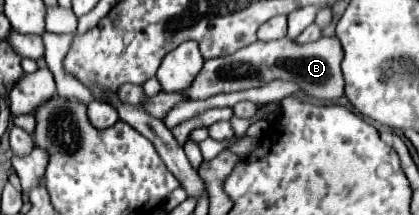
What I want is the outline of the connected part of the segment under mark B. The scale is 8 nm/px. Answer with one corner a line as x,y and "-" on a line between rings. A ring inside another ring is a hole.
323,36
309,44
299,44
289,38
281,38
273,42
257,40
251,46
237,50
233,56
207,60
199,76
185,90
185,96
201,100
221,92
259,88
269,84
271,80
285,80
285,82
295,82
301,88
301,92
305,92
311,98
337,100
343,96
343,88
345,88
345,80
341,74
341,60
343,60
343,48
337,38

